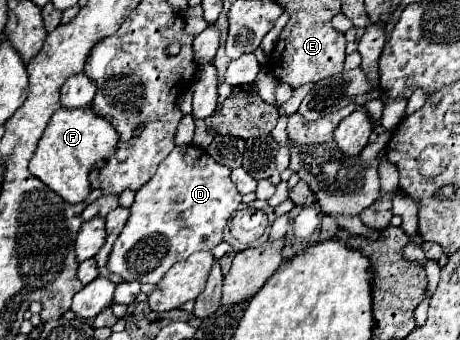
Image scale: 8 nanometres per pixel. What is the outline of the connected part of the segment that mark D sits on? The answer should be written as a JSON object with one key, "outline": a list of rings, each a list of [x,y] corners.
{"outline":[[[194,145],[174,147],[148,185],[136,193],[130,217],[112,247],[108,269],[126,281],[158,283],[174,263],[186,261],[196,251],[216,247],[240,201],[242,195],[232,185],[230,169],[224,169]]]}

